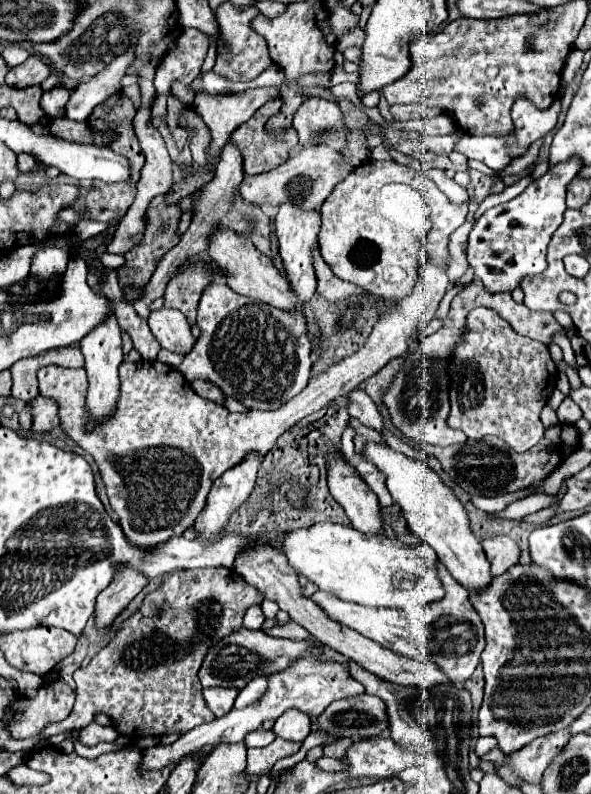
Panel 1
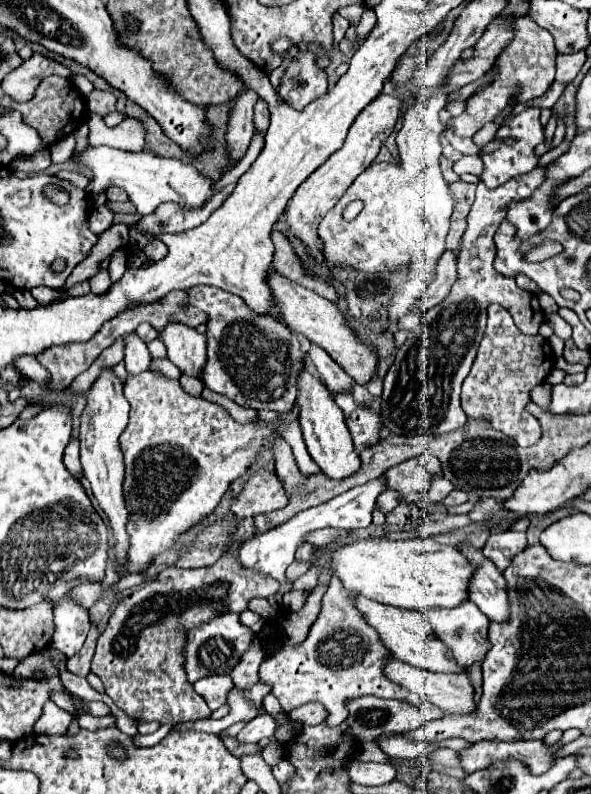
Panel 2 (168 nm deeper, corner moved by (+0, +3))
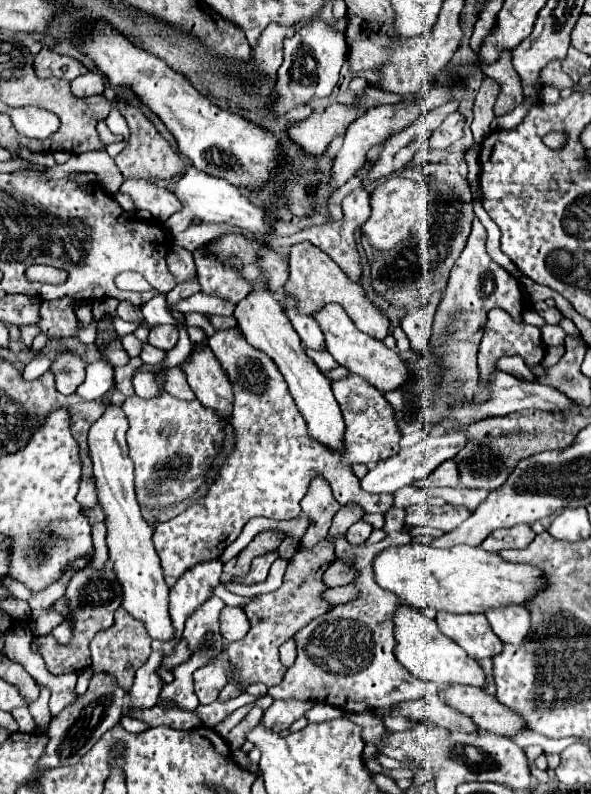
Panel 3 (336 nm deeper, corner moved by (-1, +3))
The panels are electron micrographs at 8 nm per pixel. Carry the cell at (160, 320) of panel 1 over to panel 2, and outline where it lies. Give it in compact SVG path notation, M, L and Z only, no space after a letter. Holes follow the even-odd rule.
M169 322L161 332L169 360L189 376L199 376L205 366L205 336L181 322Z

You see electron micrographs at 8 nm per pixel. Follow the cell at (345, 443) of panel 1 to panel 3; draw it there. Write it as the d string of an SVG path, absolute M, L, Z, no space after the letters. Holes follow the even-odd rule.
M304 347L304 350L322 371L332 370L339 366L339 364L334 360L327 350L324 352L318 352L307 347Z

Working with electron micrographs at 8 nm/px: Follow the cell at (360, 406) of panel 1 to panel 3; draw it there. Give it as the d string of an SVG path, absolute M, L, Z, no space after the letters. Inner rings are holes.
M280 294L278 300L280 300L280 304L282 304L282 308L284 308L284 312L286 312L286 316L288 316L290 324L292 324L292 328L298 332L302 344L308 346L308 348L314 348L314 350L322 350L324 334L322 334L318 322L314 318L310 318L310 316L300 314L298 308L296 308L296 302L290 296L286 298L286 294Z

